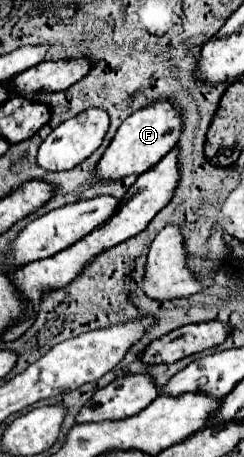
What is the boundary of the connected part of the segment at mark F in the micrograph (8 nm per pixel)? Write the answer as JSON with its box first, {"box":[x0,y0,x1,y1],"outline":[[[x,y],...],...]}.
{"box":[92,100,182,182],"outline":[[[164,100],[154,102],[154,104],[134,112],[130,118],[126,118],[120,124],[120,128],[118,128],[116,136],[112,138],[110,146],[106,148],[104,156],[98,160],[92,182],[116,182],[126,176],[144,174],[176,146],[180,128],[182,128],[182,120],[178,116],[178,110],[170,102],[164,102]]]}

